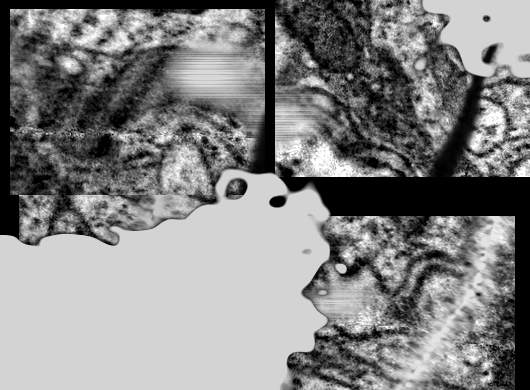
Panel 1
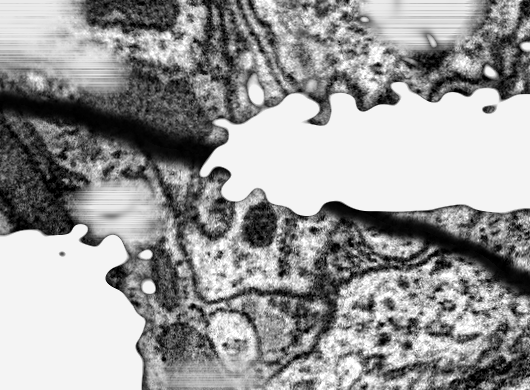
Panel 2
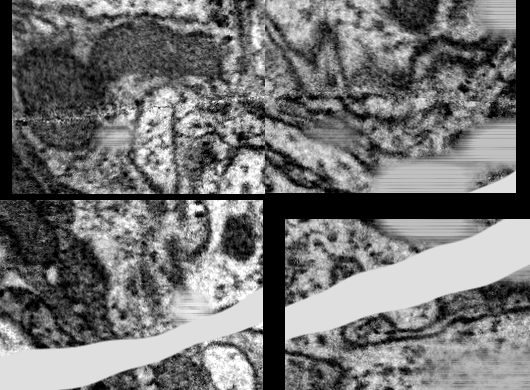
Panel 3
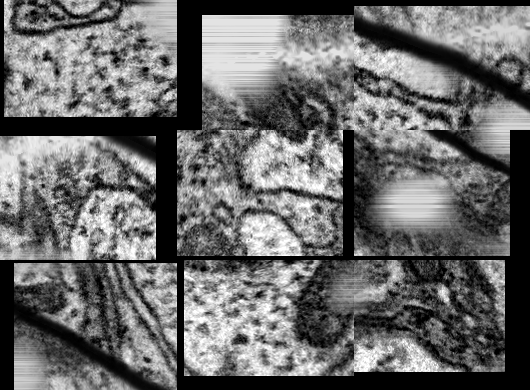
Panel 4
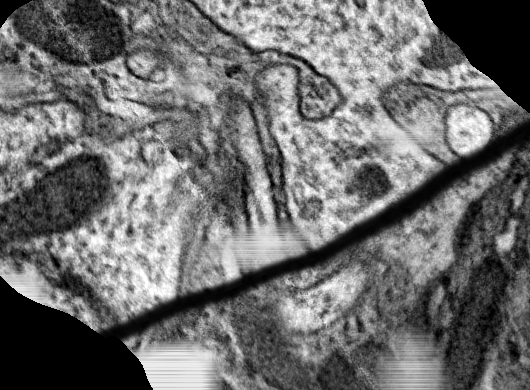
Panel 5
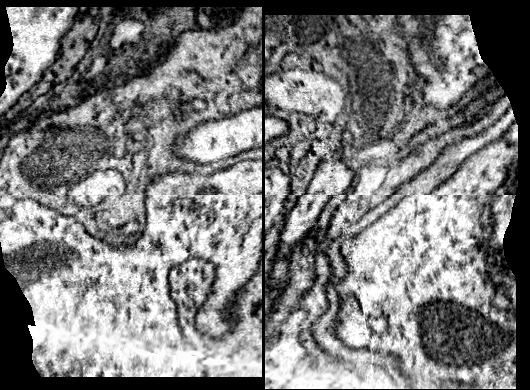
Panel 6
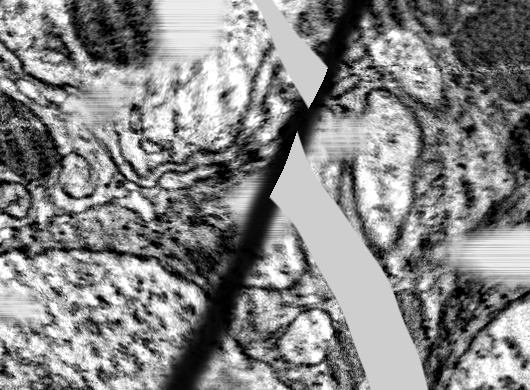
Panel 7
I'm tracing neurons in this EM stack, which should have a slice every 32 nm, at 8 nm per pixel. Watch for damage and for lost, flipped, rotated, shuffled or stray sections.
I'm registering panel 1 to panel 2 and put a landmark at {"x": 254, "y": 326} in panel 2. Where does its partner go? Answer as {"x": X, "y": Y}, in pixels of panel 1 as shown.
{"x": 506, "y": 114}

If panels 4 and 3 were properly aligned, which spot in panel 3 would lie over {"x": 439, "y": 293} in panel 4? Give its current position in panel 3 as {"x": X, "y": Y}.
{"x": 50, "y": 276}

